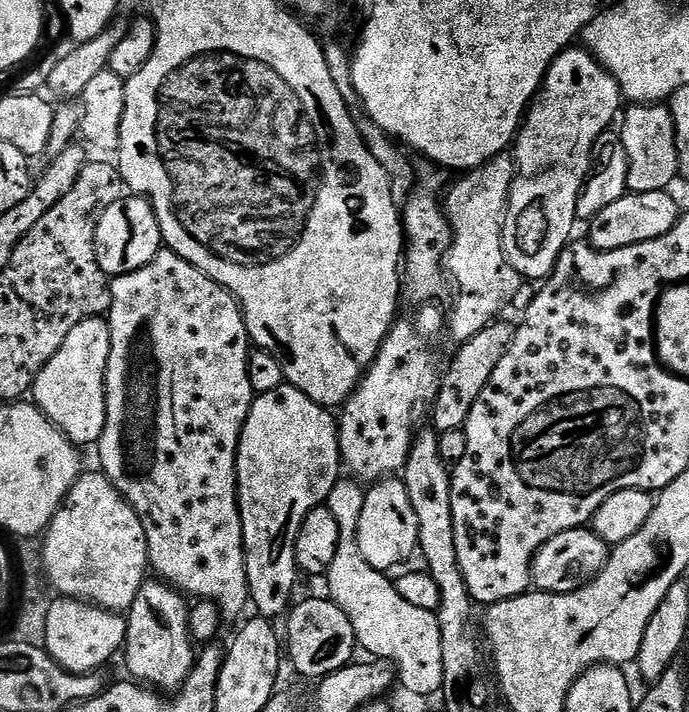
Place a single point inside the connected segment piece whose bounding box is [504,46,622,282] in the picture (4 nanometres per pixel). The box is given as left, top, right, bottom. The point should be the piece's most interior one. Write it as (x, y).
(578, 99)

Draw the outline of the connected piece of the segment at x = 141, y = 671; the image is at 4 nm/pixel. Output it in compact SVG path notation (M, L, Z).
M159 578L145 579L144 585L138 590L138 598L134 598L131 608L126 613L128 638L122 649L122 660L124 656L124 664L128 667L128 672L132 675L129 677L133 681L164 694L175 693L176 689L184 685L190 670L196 665L198 655L197 649L188 635L189 607L189 601L171 584Z

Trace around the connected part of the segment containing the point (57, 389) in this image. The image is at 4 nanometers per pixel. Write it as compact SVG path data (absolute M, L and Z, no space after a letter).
M95 316L78 322L66 342L46 362L46 366L32 383L31 399L46 414L48 421L60 429L73 444L99 445L100 435L106 426L106 402L104 401L104 375L110 358L110 326L107 319Z

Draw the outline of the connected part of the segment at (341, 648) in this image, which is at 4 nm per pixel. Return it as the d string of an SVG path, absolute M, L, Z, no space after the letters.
M330 598L324 600L304 600L300 605L287 613L289 636L286 641L286 656L292 659L292 664L304 676L309 676L312 682L319 681L321 676L328 676L334 670L342 670L347 664L353 663L355 652L358 652L354 626L350 626L350 618L342 614L342 610Z

